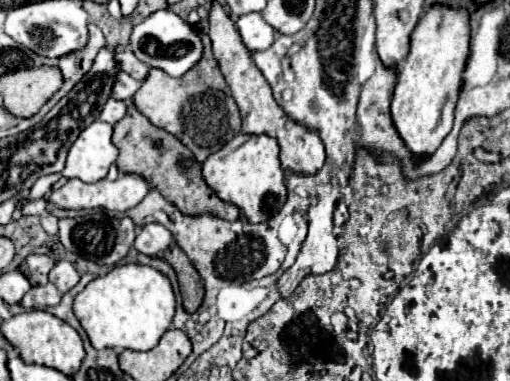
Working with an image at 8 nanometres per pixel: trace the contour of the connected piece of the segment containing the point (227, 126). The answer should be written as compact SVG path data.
M203 37L205 55L187 75L175 79L161 69L149 69L149 75L133 95L135 107L155 125L175 135L185 147L191 149L195 159L203 163L211 153L219 151L241 131L241 117L229 85L219 69L211 51L211 41Z

